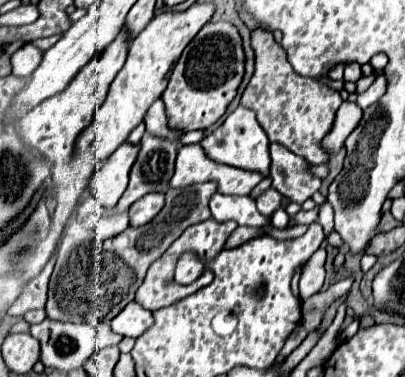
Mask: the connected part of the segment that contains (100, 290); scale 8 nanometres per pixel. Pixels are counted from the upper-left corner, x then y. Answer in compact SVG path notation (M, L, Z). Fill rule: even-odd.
M214 182L194 184L188 188L170 188L166 192L164 210L152 222L140 228L126 228L122 234L104 242L94 240L80 244L76 250L72 250L68 260L58 264L52 272L46 304L48 318L84 322L88 314L94 314L98 320L112 320L114 314L134 300L134 292L142 284L148 266L158 260L190 224L198 224L212 216L208 210L208 200L214 192Z

